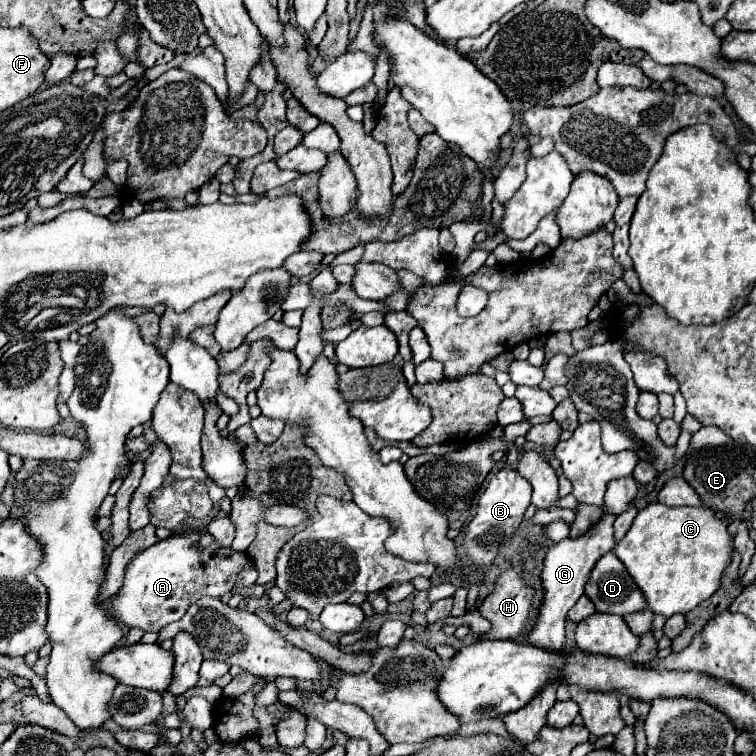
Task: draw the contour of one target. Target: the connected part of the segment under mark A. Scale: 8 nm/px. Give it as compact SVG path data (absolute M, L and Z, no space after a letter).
M209 533L171 535L129 561L125 581L117 595L111 597L107 611L123 629L139 627L141 631L159 631L167 623L179 621L197 599L205 595L221 597L225 591L231 591L245 563L245 553L217 547Z

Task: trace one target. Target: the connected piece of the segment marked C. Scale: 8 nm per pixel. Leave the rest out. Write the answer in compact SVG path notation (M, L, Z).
M649 503L641 509L629 529L629 533L619 541L613 553L627 567L629 575L635 579L639 589L643 591L649 609L653 613L661 613L671 617L675 613L689 613L701 601L709 599L717 587L721 587L721 575L729 565L729 557L733 557L733 535L727 529L727 523L719 519L719 515L709 507L667 507L663 503Z

